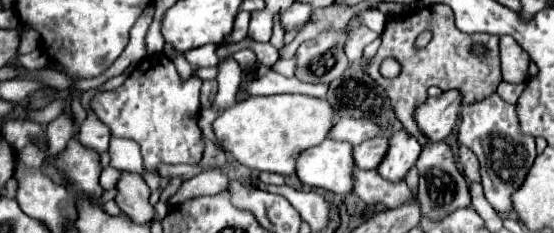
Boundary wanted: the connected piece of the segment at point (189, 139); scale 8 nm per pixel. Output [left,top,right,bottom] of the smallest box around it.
[89,54,205,174]

